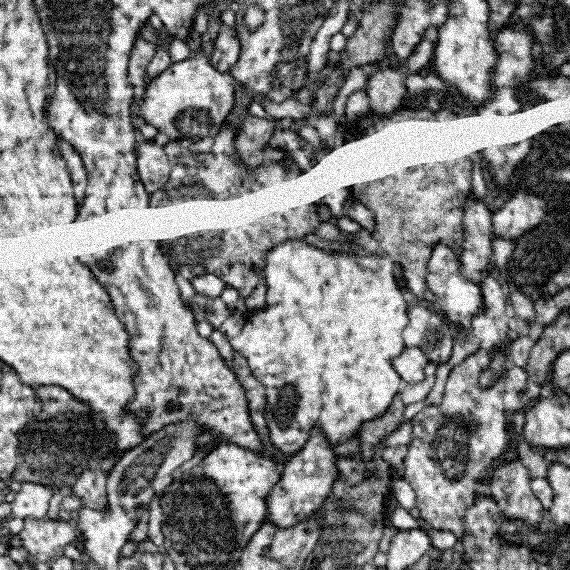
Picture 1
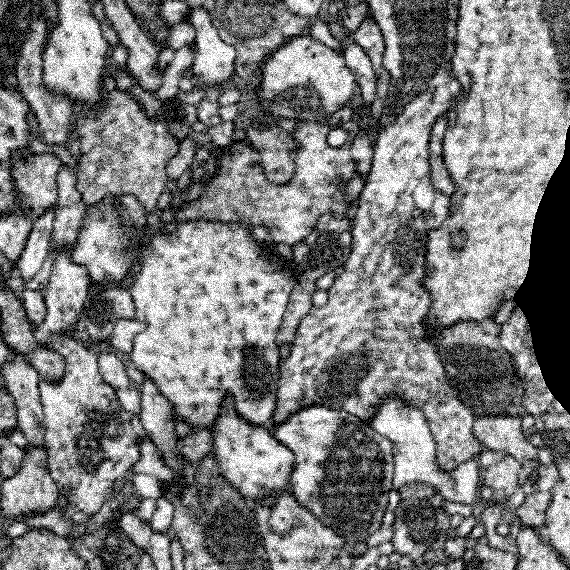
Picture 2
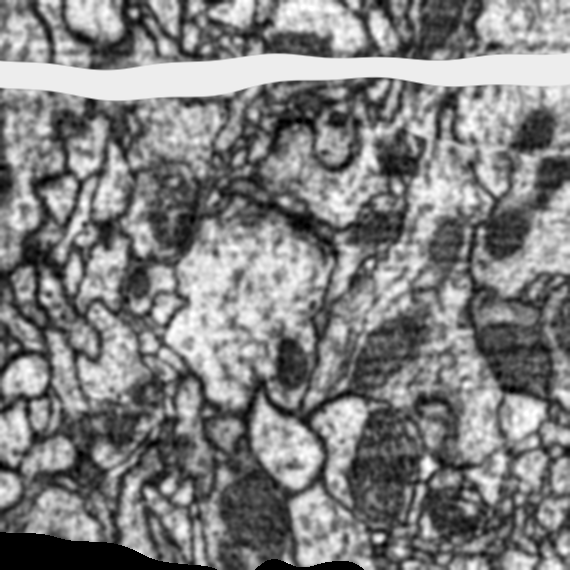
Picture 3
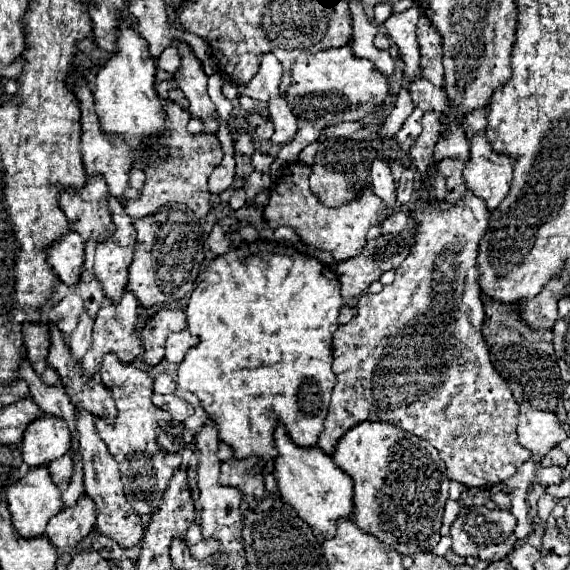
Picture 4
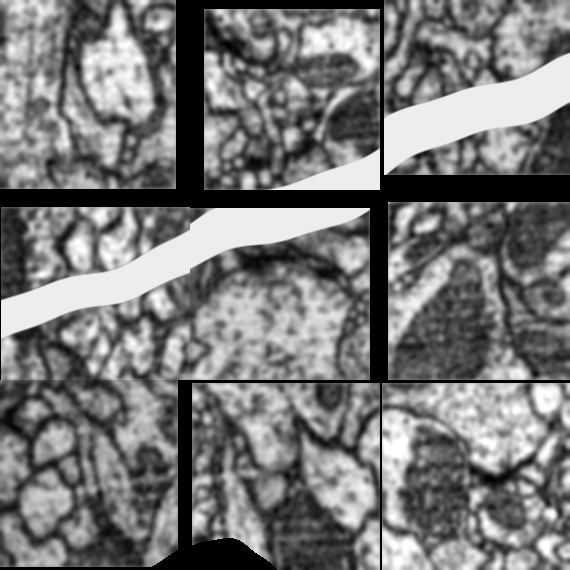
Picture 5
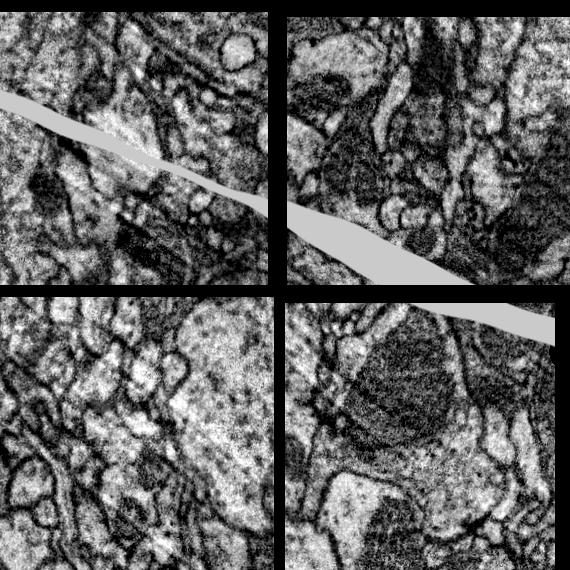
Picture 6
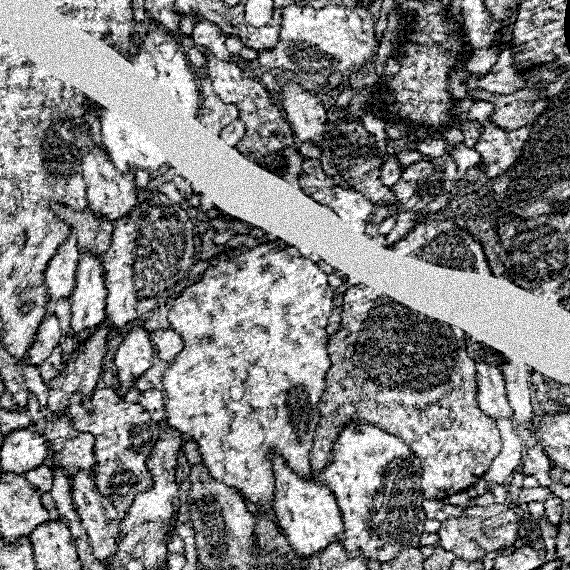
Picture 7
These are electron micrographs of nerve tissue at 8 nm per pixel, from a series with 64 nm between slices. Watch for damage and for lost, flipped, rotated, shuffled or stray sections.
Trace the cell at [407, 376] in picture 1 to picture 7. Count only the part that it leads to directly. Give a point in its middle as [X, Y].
[168, 344]

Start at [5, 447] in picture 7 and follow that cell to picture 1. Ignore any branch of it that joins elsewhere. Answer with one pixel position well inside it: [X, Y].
[546, 426]

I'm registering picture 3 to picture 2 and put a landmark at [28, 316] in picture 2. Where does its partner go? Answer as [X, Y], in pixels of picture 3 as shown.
[67, 274]

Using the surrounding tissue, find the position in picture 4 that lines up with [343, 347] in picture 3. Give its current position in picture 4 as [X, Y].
[356, 370]

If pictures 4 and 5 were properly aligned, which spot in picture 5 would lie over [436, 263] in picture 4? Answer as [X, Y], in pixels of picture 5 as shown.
[458, 261]

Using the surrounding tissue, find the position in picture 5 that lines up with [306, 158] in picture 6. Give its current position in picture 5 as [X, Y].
[311, 122]

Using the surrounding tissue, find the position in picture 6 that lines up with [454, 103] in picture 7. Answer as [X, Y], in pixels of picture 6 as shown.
[453, 142]

